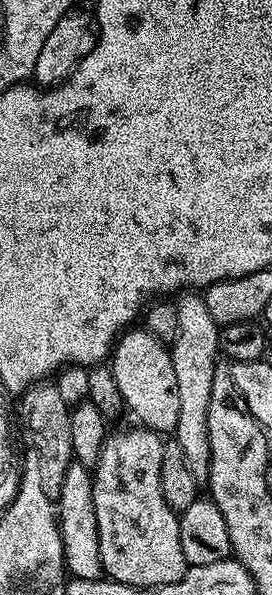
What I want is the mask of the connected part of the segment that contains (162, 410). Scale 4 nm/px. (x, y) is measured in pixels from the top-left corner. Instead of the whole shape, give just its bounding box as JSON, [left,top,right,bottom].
[110,327,178,433]

